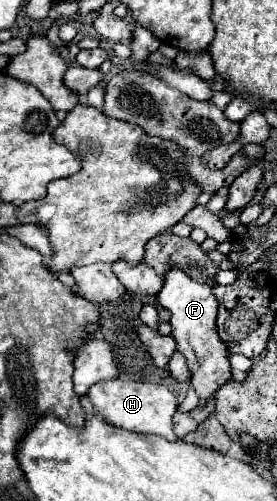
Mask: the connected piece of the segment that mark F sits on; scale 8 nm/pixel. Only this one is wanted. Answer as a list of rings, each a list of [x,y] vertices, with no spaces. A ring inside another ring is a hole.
[[[174,268],[166,274],[164,286],[158,292],[158,302],[172,312],[172,318],[170,318],[172,338],[176,342],[176,350],[186,356],[186,362],[190,368],[190,384],[194,386],[200,398],[198,408],[204,408],[208,400],[214,398],[218,386],[232,380],[228,350],[216,332],[218,302],[212,294],[212,288],[206,284],[194,282],[192,278],[188,278],[188,274]]]

